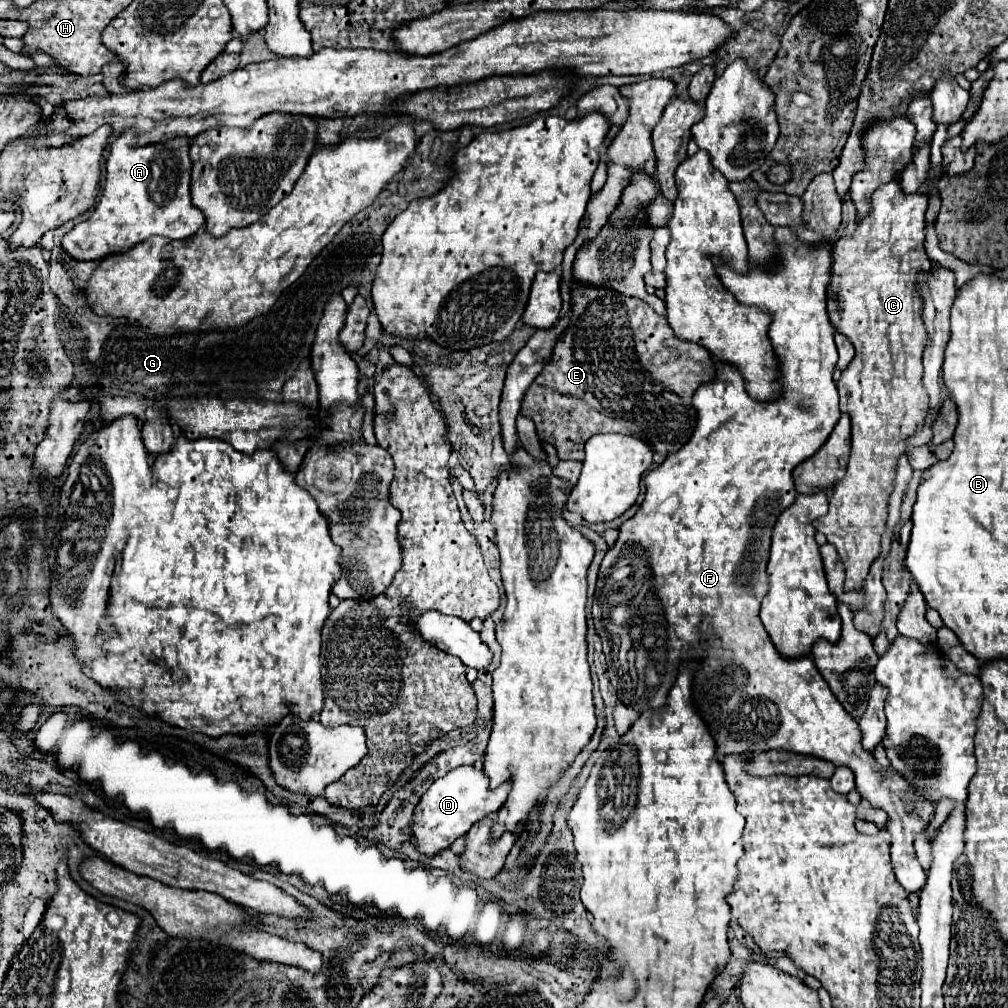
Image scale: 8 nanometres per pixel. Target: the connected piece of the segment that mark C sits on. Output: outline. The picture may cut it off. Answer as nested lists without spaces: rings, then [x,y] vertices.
[[[893,180],[873,192],[871,214],[857,224],[857,230],[851,238],[839,238],[833,252],[831,284],[827,288],[827,312],[831,324],[855,346],[855,358],[841,372],[837,382],[841,412],[849,414],[851,418],[851,458],[847,464],[847,474],[829,496],[829,512],[823,518],[817,518],[813,526],[837,548],[845,564],[845,590],[865,584],[865,576],[881,552],[881,534],[885,532],[885,518],[889,514],[889,494],[893,492],[897,458],[901,458],[905,452],[905,442],[925,424],[925,410],[929,406],[921,364],[927,332],[921,318],[923,298],[917,290],[921,282],[919,274],[927,274],[931,270],[925,256],[925,210],[925,194],[905,194],[899,186],[899,180]]]

